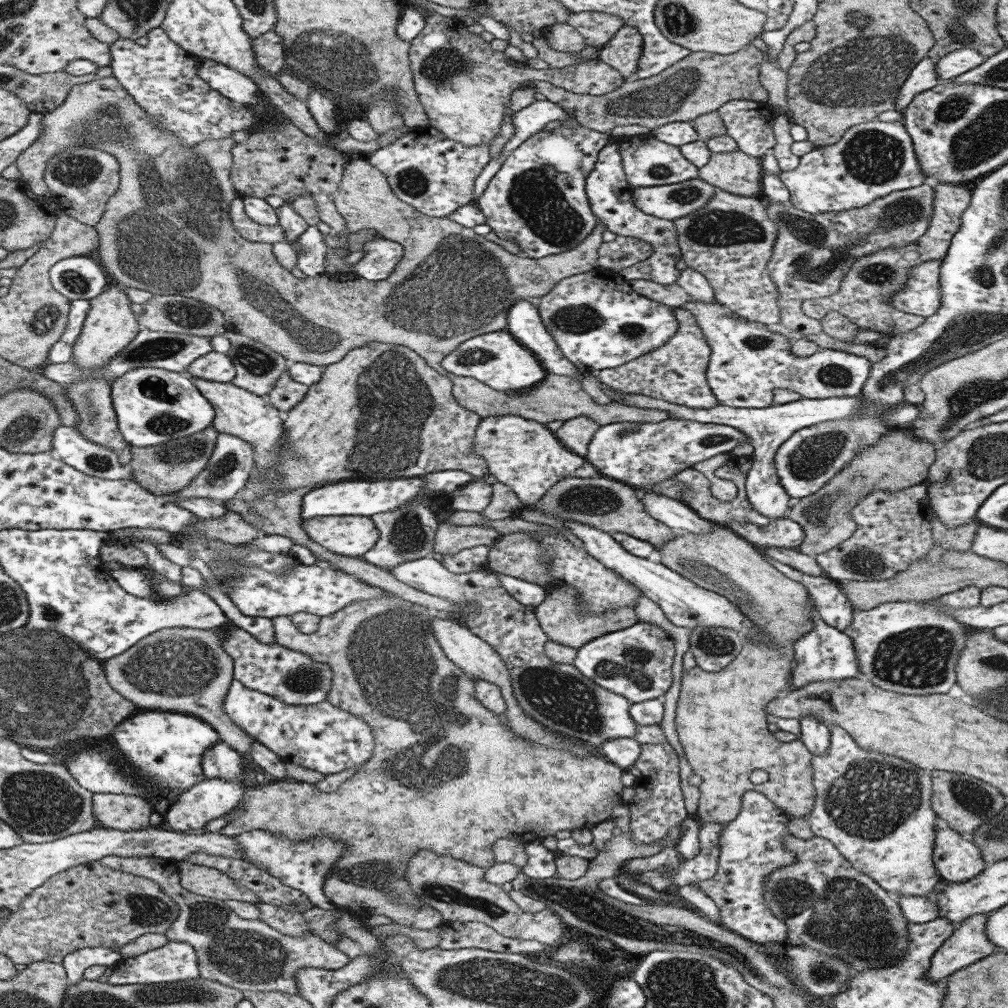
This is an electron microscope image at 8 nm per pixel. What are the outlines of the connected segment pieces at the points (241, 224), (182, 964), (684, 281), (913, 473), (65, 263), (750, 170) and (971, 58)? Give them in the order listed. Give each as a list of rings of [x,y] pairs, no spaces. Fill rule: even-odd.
[[[241,195],[230,203],[229,215],[232,226],[239,236],[250,242],[274,244],[285,241],[285,232],[279,223],[257,224],[245,213]]]
[[[170,941],[161,948],[150,951],[150,953],[140,954],[134,958],[123,958],[113,964],[113,971],[110,974],[108,984],[158,984],[158,983],[178,983],[197,979],[199,968],[197,965],[197,955],[194,948],[188,943]]]
[[[689,266],[681,270],[678,280],[663,285],[652,280],[629,280],[636,293],[671,307],[682,307],[685,302],[715,302],[715,294],[707,278]]]
[[[896,428],[890,429],[877,444],[859,450],[850,465],[844,467],[834,479],[828,481],[818,492],[801,498],[793,506],[789,517],[798,522],[805,532],[805,539],[796,549],[815,559],[848,540],[857,529],[857,524],[850,516],[852,508],[874,490],[899,491],[925,484],[930,466],[936,460],[935,450],[929,442],[917,440],[905,429]]]
[[[72,255],[55,262],[50,267],[49,279],[52,286],[71,301],[96,298],[112,281],[99,259],[89,255]]]
[[[740,150],[711,153],[710,160],[699,168],[699,178],[726,191],[743,197],[757,197],[764,174],[760,157]]]
[[[974,49],[948,51],[942,58],[935,60],[936,74],[944,82],[949,82],[952,78],[980,66],[985,60],[986,57]]]

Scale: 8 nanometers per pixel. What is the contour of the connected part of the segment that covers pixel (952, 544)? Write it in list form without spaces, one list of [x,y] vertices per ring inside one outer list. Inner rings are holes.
[[[930,509],[929,519],[933,534],[934,544],[944,546],[947,550],[956,550],[958,552],[967,552],[972,546],[976,531],[982,525],[977,519],[965,524],[957,526],[957,528],[948,528],[939,521],[933,510]]]

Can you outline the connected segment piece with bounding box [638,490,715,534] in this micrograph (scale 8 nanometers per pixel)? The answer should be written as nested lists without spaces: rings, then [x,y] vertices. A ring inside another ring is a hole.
[[[639,490],[638,496],[652,518],[663,522],[676,532],[687,531],[692,534],[706,534],[715,526],[713,521],[702,518],[687,503],[678,499],[645,490]]]

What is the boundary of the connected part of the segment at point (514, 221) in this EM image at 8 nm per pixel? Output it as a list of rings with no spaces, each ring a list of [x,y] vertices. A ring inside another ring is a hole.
[[[578,126],[576,130],[557,128],[540,130],[517,146],[502,163],[500,170],[490,179],[484,194],[474,201],[486,217],[498,238],[515,242],[523,249],[528,258],[542,258],[553,254],[568,252],[576,248],[597,225],[587,192],[586,177],[592,172],[600,151],[609,139],[606,133],[596,132]]]

